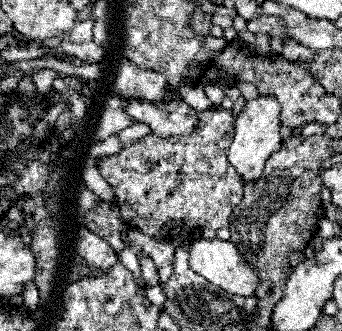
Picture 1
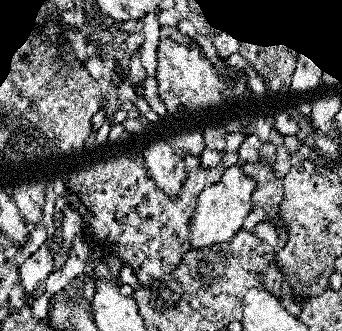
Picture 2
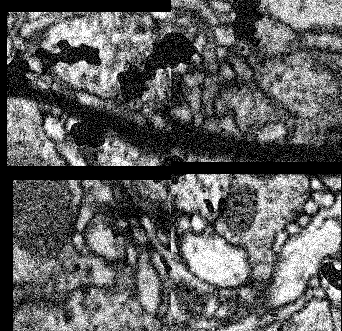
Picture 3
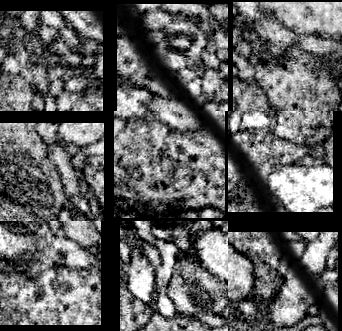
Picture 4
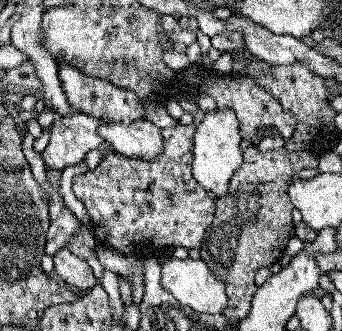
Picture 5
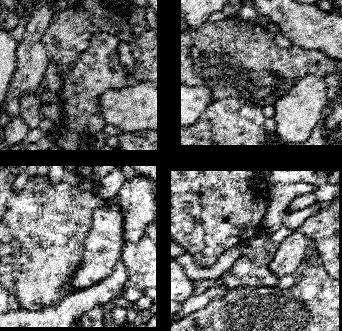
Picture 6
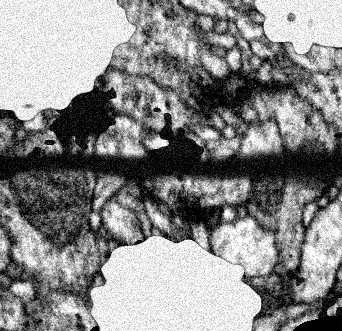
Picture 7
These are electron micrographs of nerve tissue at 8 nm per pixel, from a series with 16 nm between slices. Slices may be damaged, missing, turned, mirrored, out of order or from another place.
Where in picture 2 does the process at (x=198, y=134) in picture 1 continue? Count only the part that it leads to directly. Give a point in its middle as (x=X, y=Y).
(x=114, y=195)

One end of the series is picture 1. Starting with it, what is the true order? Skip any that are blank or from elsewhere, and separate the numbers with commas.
1, 6, 5, 7, 3, 4, 2

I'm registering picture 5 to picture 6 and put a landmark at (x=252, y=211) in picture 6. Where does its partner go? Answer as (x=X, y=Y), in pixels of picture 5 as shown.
(x=122, y=240)

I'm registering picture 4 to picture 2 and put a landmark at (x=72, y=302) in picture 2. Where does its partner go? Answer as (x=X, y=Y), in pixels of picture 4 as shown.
(x=187, y=278)

